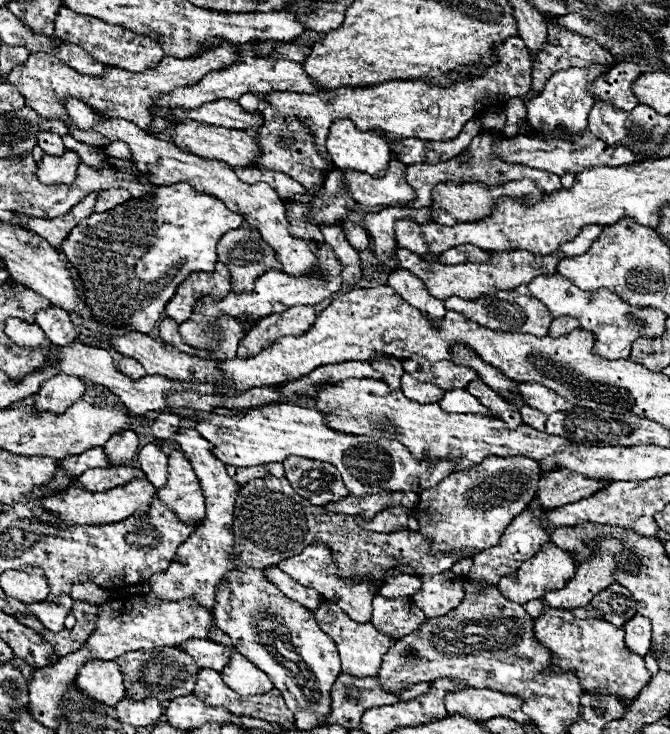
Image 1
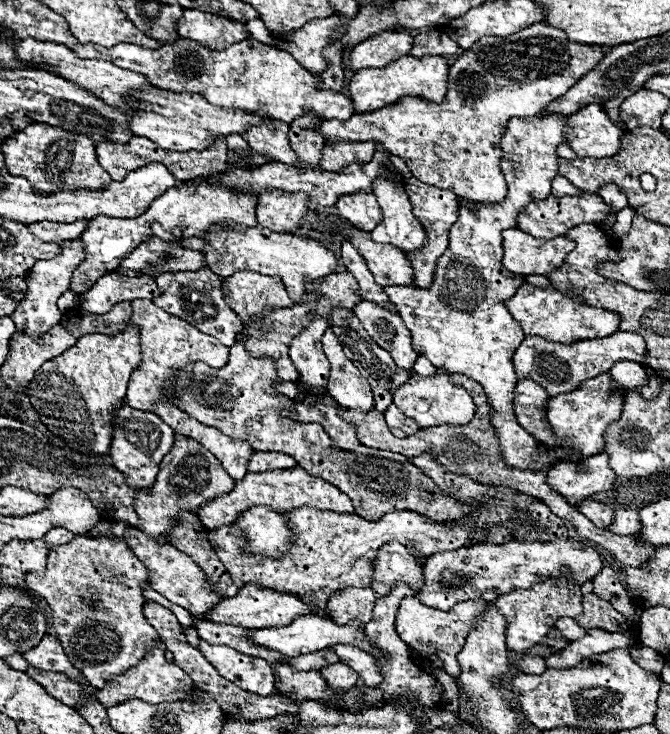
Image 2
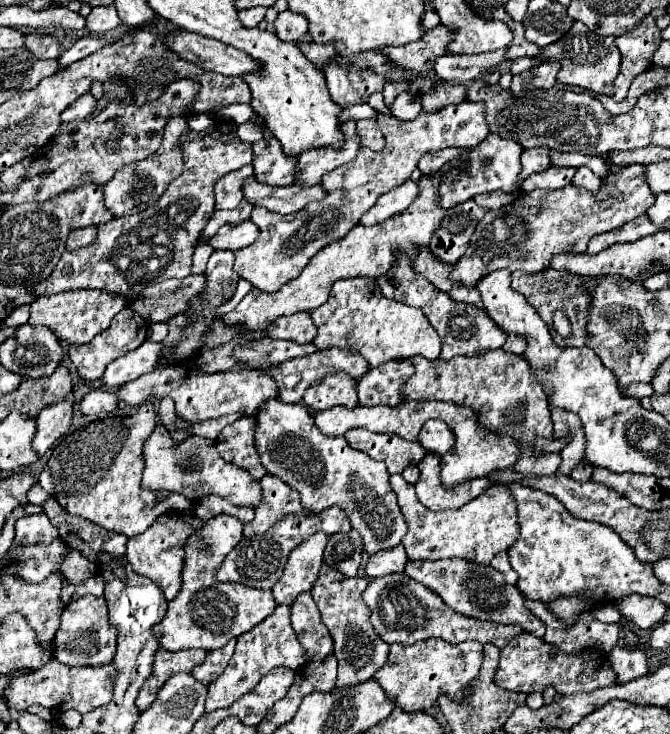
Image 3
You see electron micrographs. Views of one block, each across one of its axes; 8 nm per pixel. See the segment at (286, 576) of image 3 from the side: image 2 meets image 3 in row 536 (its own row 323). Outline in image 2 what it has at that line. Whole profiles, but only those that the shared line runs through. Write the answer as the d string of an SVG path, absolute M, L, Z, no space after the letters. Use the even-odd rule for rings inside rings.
M316 316L302 334L298 334L290 342L290 360L300 372L302 382L322 388L328 382L328 372L330 372L330 362L326 360L322 352L322 332L328 328L328 320L322 316Z

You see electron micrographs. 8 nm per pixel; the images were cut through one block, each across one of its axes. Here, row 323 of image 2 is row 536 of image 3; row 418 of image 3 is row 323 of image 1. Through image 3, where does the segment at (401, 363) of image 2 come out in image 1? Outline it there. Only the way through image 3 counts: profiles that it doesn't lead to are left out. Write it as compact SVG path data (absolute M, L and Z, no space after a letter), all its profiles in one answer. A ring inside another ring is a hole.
M296 306L290 308L288 312L282 312L280 316L264 316L240 340L238 356L240 358L254 356L280 336L302 336L312 328L314 320L316 320L314 306Z

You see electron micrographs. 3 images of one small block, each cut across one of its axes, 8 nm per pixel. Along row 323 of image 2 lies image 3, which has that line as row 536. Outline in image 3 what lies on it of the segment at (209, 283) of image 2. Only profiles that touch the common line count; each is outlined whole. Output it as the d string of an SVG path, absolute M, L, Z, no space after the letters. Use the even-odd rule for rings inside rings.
M226 514L210 518L208 524L198 528L188 536L184 544L184 568L182 568L182 588L176 598L168 602L166 616L152 628L164 650L216 650L222 648L230 638L238 638L250 632L276 608L270 590L256 590L236 582L220 582L216 578L218 566L222 566L226 554L242 540L242 524Z

